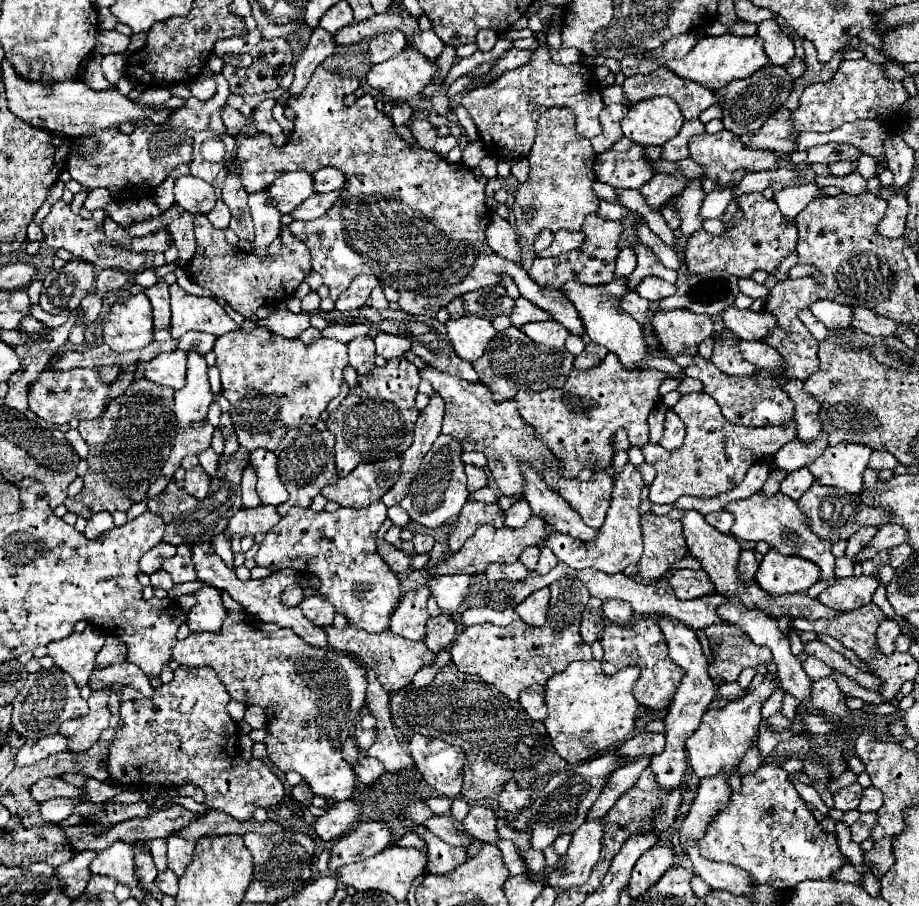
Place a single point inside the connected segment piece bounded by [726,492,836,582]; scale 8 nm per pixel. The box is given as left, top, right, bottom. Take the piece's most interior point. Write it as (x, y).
(777, 520)

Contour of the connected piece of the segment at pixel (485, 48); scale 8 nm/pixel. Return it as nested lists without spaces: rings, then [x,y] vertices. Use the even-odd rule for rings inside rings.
[[[480,30],[478,32],[478,38],[476,38],[476,46],[482,50],[482,52],[490,52],[496,44],[496,32],[494,30]]]

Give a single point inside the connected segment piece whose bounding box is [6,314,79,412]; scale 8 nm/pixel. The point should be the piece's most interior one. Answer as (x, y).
(34, 356)

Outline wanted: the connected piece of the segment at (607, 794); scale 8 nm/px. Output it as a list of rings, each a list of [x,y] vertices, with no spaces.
[[[638,760],[638,764],[626,764],[626,766],[618,768],[610,776],[606,788],[602,790],[602,796],[594,802],[594,806],[592,806],[590,814],[588,814],[588,820],[604,816],[616,804],[618,796],[622,796],[622,792],[628,792],[630,788],[634,788],[634,784],[638,782],[640,772],[644,768],[648,768],[648,764],[650,764],[650,760]]]

